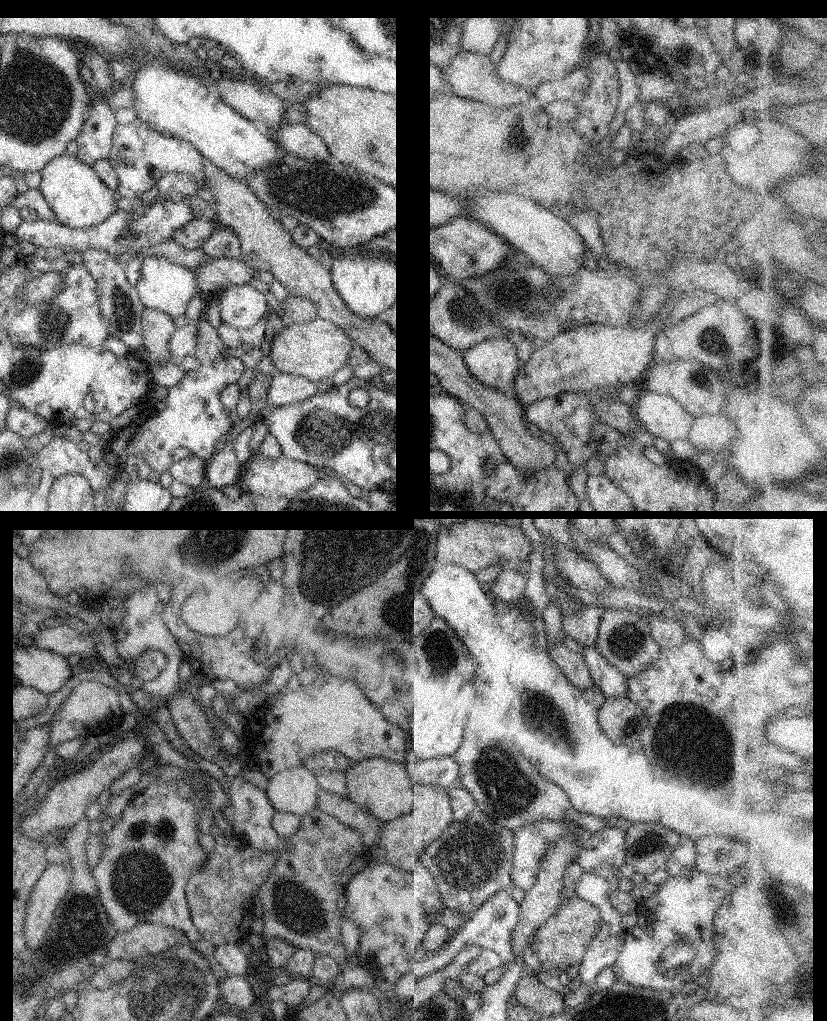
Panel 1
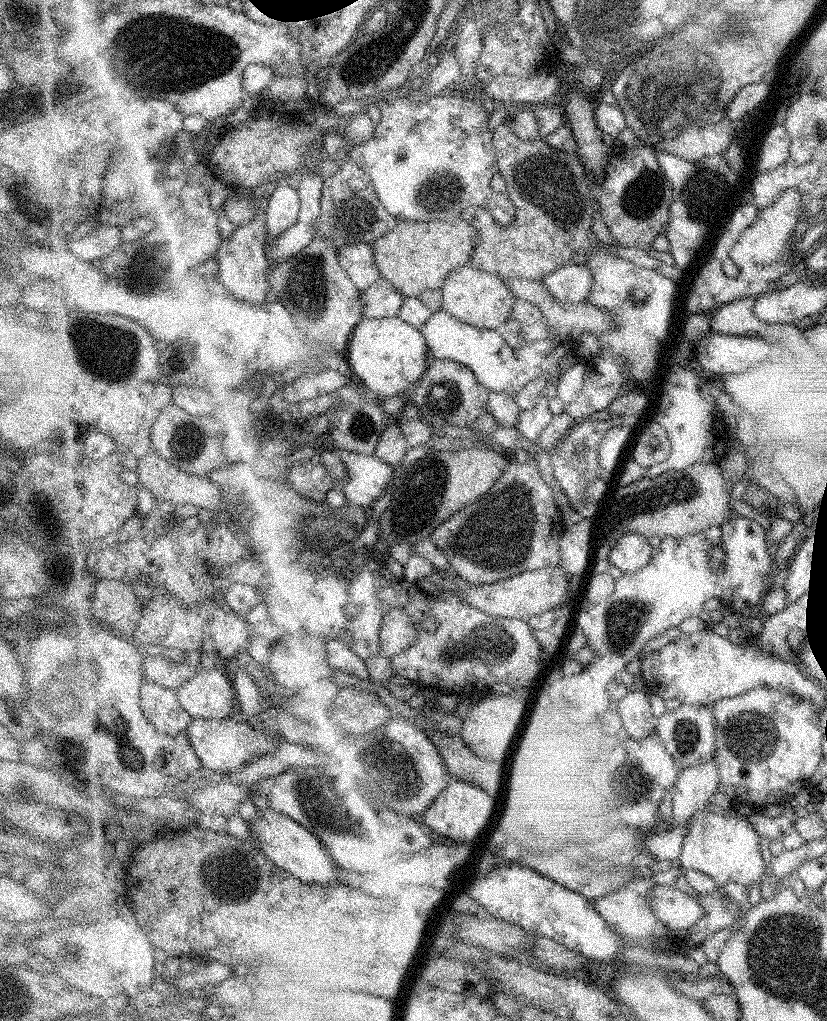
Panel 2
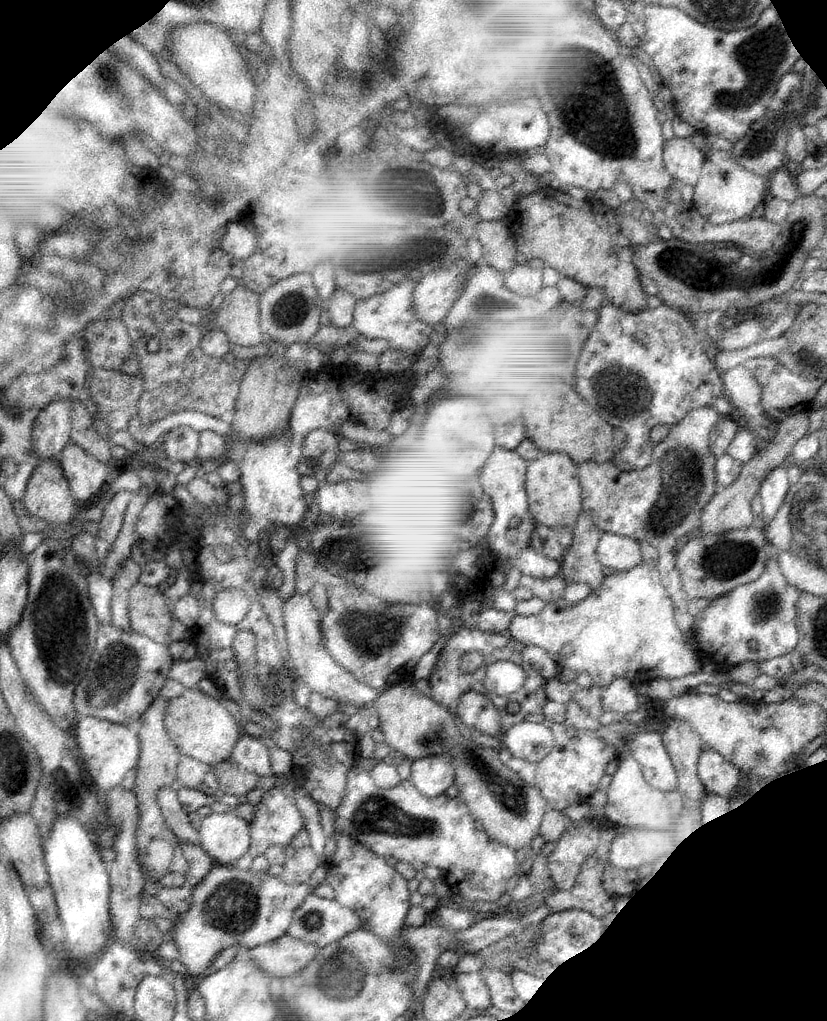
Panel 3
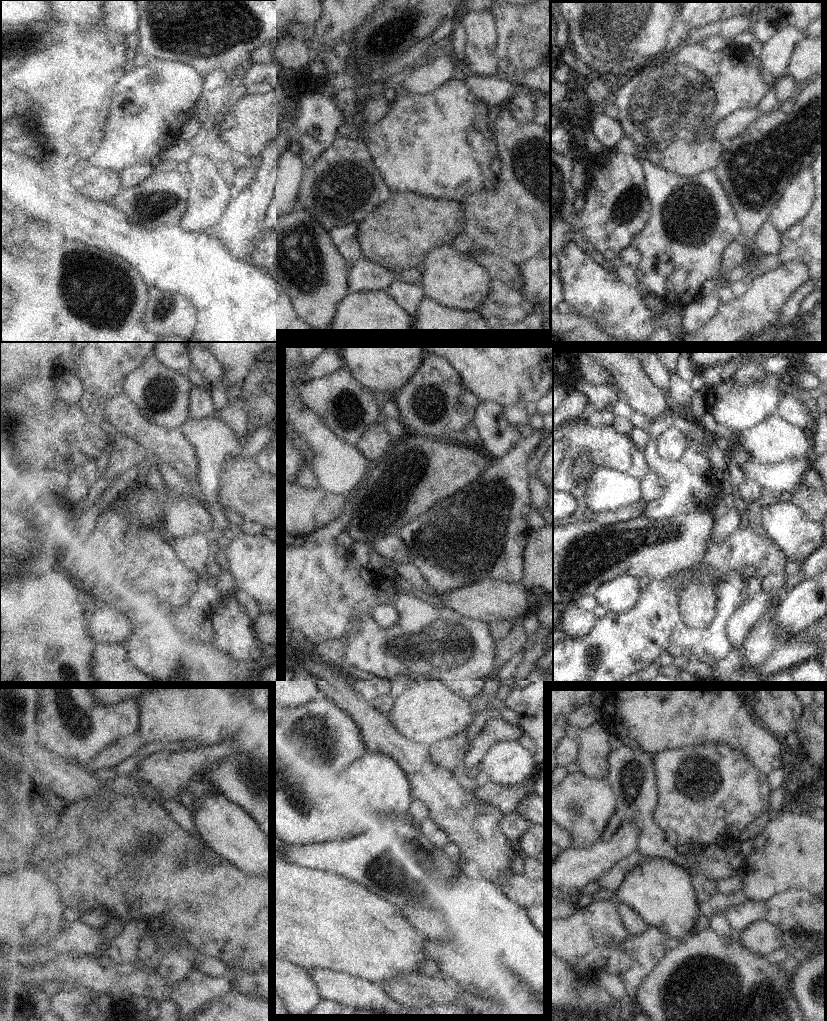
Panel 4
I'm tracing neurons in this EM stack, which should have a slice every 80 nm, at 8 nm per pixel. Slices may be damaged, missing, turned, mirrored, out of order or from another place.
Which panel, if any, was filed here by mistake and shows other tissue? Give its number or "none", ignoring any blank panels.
none

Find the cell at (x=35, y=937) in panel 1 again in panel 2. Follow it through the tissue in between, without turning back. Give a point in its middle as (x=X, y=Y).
(x=774, y=148)

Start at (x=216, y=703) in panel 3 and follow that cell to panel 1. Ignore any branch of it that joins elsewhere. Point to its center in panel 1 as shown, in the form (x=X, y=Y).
(x=316, y=350)

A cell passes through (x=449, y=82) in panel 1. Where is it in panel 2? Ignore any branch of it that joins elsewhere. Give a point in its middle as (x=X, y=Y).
(x=354, y=1008)

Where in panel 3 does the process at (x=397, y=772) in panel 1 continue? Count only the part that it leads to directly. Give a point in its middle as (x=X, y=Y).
(x=556, y=500)

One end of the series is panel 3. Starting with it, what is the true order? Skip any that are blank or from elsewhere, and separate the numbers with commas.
3, 2, 4, 1

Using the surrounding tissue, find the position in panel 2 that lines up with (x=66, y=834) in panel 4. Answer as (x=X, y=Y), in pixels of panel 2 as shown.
(x=145, y=878)

